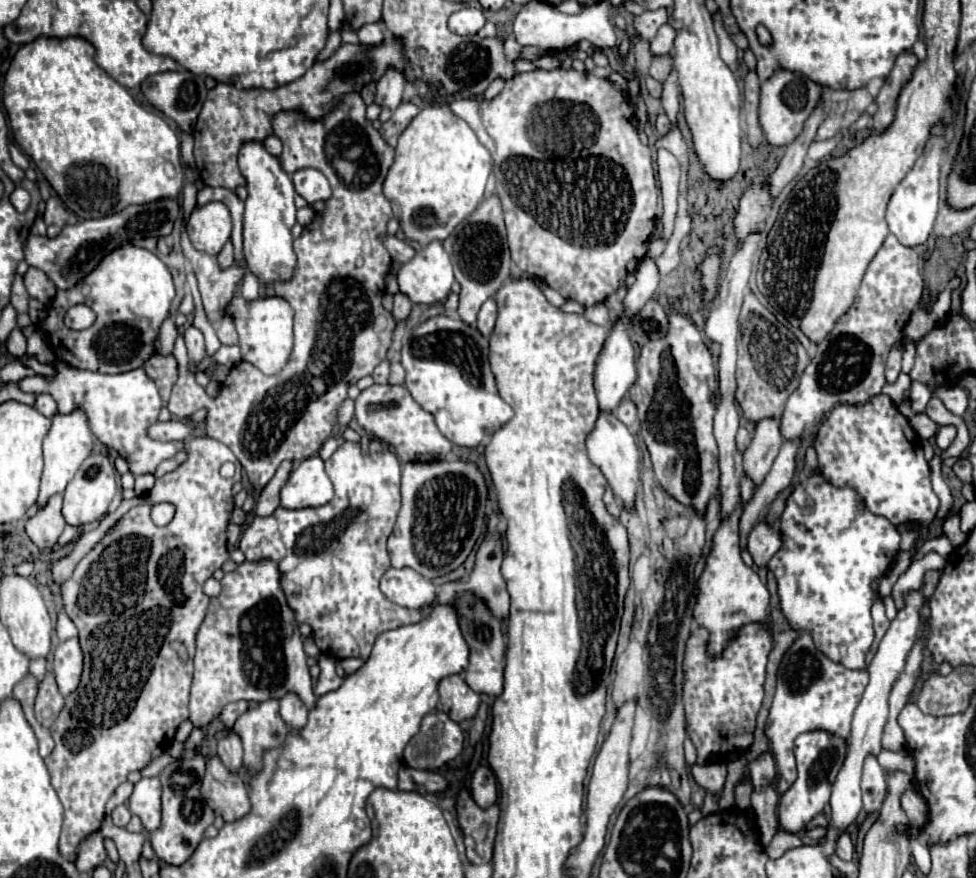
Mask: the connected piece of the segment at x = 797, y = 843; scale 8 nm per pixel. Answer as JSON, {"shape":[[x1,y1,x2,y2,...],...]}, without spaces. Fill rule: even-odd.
{"shape":[[777,833,777,835,775,835,775,839,771,841,769,851,771,851,771,855,773,855,773,857,781,857,787,849,791,849,791,847,801,847,801,845,805,845,805,843,803,843,803,839,801,839,799,835]]}

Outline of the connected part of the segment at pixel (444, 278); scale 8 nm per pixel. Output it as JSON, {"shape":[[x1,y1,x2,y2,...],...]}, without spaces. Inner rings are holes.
{"shape":[[433,241,421,247,411,261,401,265,399,289,413,303,443,303,455,281,451,259,445,253,441,241]]}

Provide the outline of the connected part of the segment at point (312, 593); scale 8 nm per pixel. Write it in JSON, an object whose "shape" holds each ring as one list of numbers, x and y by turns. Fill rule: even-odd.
{"shape":[[345,441,333,455,329,461,325,461,325,473,329,475,329,479,333,481,335,485,335,497,333,501,329,501,327,505,323,507,317,507,317,509,285,509,283,513,285,515,277,515,277,511,269,517,255,517,253,523,247,527,247,531,241,535,241,541,239,541,239,549,243,551,243,555,249,559,249,561,263,561,263,559,269,559,269,561,275,561,277,563,277,569,281,573,281,589,287,597,287,605,293,609,295,613,295,619,299,623,307,623,311,625,313,629,313,641,315,645,321,649,323,655,327,657,333,657,333,659,347,659,347,657,359,657,359,659,367,659,371,649,373,649,373,643,377,639,377,635,381,635,383,631,387,629,397,629,397,627,403,627,403,625,409,625,409,623,417,623,421,621,421,611,417,609,407,609,407,607,401,607,401,605,395,605,391,603,379,589,379,581,383,577,383,573,391,567,389,563,389,555,387,555,387,549,385,549,385,543,387,543,387,537,391,535,393,531,393,525,395,525,395,519,397,519,397,511,401,507,401,493,399,493,399,479,401,479,401,465,395,457,393,451,389,451,381,441,371,441,371,449,369,449,369,455,361,455,361,449,359,445,355,443,349,443]]}

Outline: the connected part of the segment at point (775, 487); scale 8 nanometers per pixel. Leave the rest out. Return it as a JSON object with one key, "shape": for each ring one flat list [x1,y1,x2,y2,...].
{"shape":[[785,441,779,455,773,461,773,467,765,481,761,483,761,489,753,495,751,503,745,505,743,515,739,519,739,537,741,537,741,549,747,545,747,537,751,529,759,523,759,515,771,505,771,501,789,487,791,477,795,473,795,455,797,455,797,443,795,441]]}

